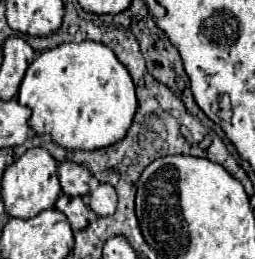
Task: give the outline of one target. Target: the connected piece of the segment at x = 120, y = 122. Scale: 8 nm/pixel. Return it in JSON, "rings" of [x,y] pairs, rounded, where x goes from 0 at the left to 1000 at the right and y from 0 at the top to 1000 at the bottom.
{"rings":[[[376,158],[243,166],[227,181],[165,197],[125,236],[125,251],[94,290],[94,313],[71,351],[71,390],[78,405],[102,405],[125,421],[125,452],[110,483],[149,521],[180,514],[204,529],[204,544],[220,544],[259,575],[337,575],[337,583],[400,575],[486,537],[533,429],[533,359],[525,359],[525,317],[510,282],[455,228],[439,189]]]}

